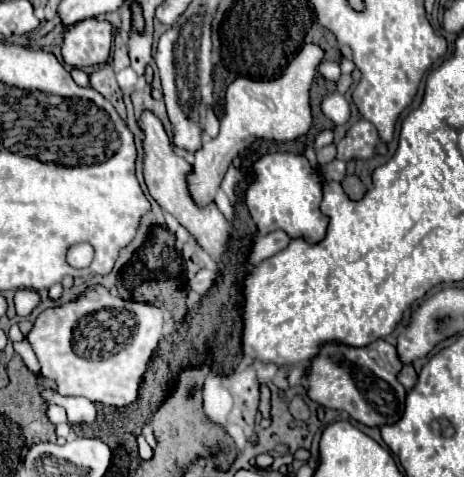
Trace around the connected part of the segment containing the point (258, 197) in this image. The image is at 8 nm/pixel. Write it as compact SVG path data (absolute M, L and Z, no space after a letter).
M268 153L262 155L250 167L252 183L246 189L244 203L258 227L260 235L282 229L290 239L306 239L308 243L320 243L326 237L328 217L320 211L322 201L322 175L312 169L304 155L294 153Z

